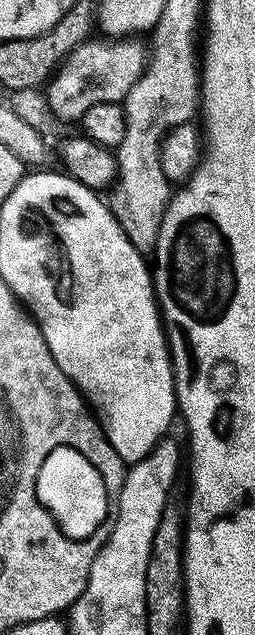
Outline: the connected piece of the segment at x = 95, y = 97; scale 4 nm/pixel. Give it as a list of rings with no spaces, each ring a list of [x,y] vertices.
[[[89,39],[83,41],[78,47],[74,47],[74,51],[70,51],[70,55],[64,62],[60,64],[60,68],[52,74],[46,86],[46,100],[48,108],[52,114],[61,122],[72,121],[79,122],[81,115],[86,111],[90,111],[90,107],[94,107],[94,103],[114,103],[115,101],[123,102],[125,95],[130,91],[130,87],[134,87],[134,83],[138,83],[138,79],[144,73],[146,64],[146,45],[140,39]]]

